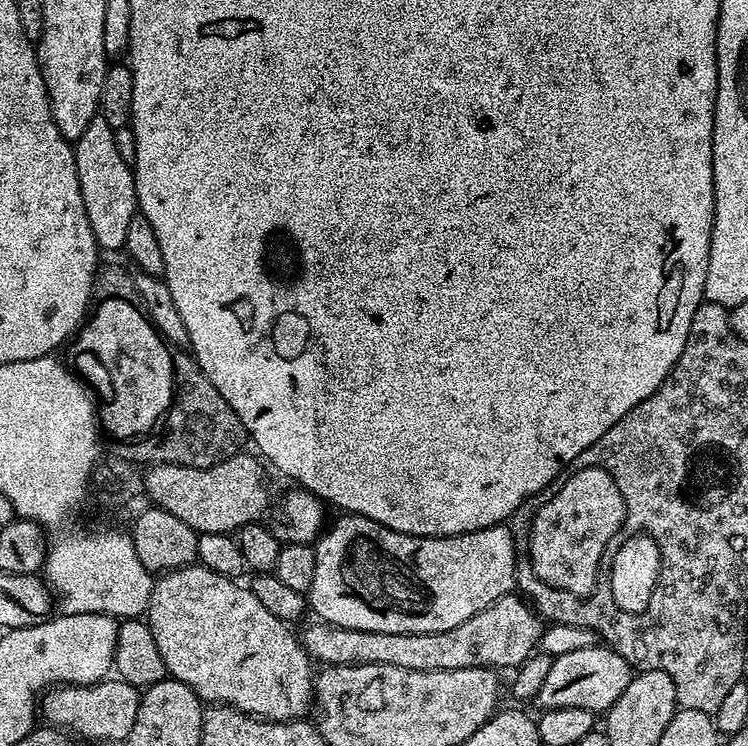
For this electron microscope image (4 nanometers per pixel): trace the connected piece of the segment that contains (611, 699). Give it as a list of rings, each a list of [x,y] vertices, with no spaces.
[[[609,646],[583,648],[570,654],[562,654],[553,659],[550,674],[546,674],[546,682],[542,682],[538,693],[539,707],[545,709],[578,706],[582,710],[597,714],[607,713],[608,708],[618,702],[622,690],[626,690],[633,675],[634,669],[626,658]]]

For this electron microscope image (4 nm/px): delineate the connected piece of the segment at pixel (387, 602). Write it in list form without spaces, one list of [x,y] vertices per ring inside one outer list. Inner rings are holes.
[[[344,514],[327,525],[315,541],[316,561],[314,562],[314,582],[310,582],[310,590],[306,594],[306,604],[309,609],[317,612],[323,623],[330,624],[334,628],[349,628],[350,630],[362,630],[363,632],[381,632],[382,634],[430,634],[438,630],[454,630],[454,626],[462,626],[466,618],[474,618],[478,610],[486,610],[498,598],[509,595],[517,587],[516,585],[516,548],[512,531],[504,524],[496,524],[486,530],[474,530],[461,536],[407,536],[401,532],[390,530],[378,522],[374,522],[365,516],[353,516]]]

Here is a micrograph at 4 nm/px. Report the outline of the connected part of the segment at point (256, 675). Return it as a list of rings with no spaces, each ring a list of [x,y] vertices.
[[[197,562],[189,564],[186,568],[174,568],[170,572],[163,573],[153,583],[150,602],[146,613],[146,622],[150,626],[150,634],[154,634],[154,642],[158,642],[158,651],[162,654],[162,662],[166,662],[168,676],[178,682],[186,682],[194,694],[198,694],[201,701],[209,705],[227,704],[229,708],[236,708],[239,712],[249,712],[252,716],[258,716],[261,720],[299,720],[309,715],[314,708],[314,664],[303,643],[291,632],[289,625],[283,620],[274,618],[258,598],[254,598],[251,587],[244,588],[233,577],[214,574],[214,570],[205,568]]]

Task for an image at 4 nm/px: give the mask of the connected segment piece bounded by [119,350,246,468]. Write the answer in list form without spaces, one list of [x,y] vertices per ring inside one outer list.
[[[180,350],[172,357],[172,382],[174,395],[172,404],[162,420],[162,427],[157,436],[145,435],[119,445],[120,456],[132,464],[177,464],[178,466],[194,466],[209,468],[221,464],[226,458],[235,456],[246,444],[246,433],[238,414],[214,390],[210,378],[198,366],[195,356]]]

